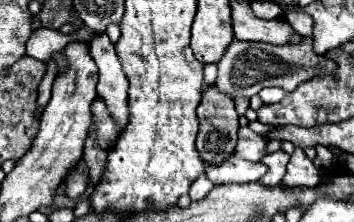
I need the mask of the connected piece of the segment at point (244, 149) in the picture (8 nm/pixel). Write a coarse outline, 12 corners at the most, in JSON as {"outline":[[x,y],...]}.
{"outline":[[239,128],[237,158],[259,162],[267,140],[251,128]]}

